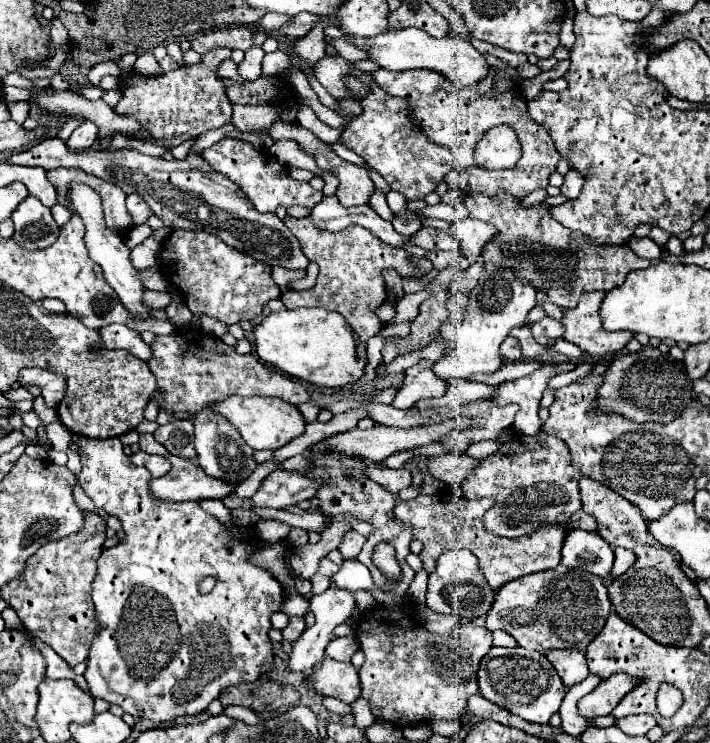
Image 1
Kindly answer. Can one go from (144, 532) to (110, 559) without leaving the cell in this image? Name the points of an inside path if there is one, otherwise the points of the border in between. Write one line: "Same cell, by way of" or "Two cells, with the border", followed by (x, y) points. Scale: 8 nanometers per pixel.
Same cell, by way of (128, 547)

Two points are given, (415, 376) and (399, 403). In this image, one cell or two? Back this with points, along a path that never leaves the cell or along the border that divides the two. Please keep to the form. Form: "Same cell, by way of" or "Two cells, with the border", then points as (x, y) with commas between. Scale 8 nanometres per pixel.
Same cell, by way of (413, 391)

